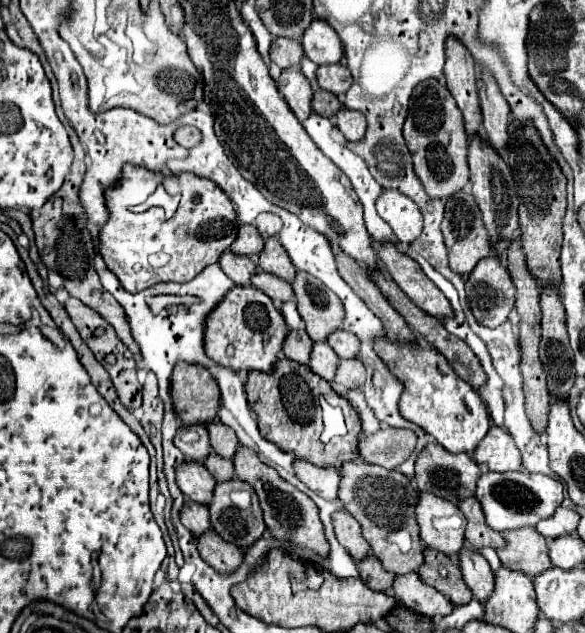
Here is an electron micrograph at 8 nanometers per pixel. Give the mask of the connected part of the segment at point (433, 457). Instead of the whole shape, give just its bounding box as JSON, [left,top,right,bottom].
[416,443,480,503]

